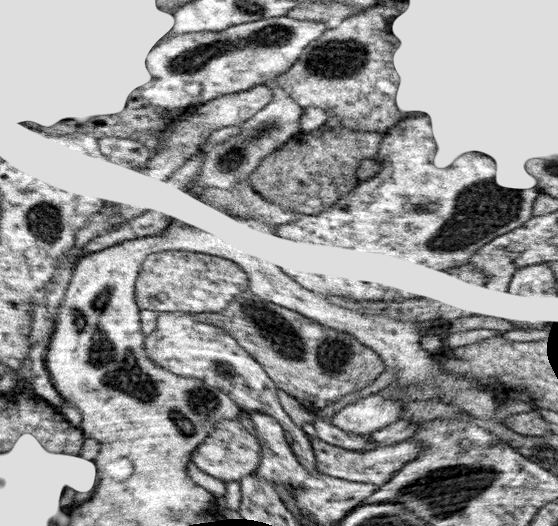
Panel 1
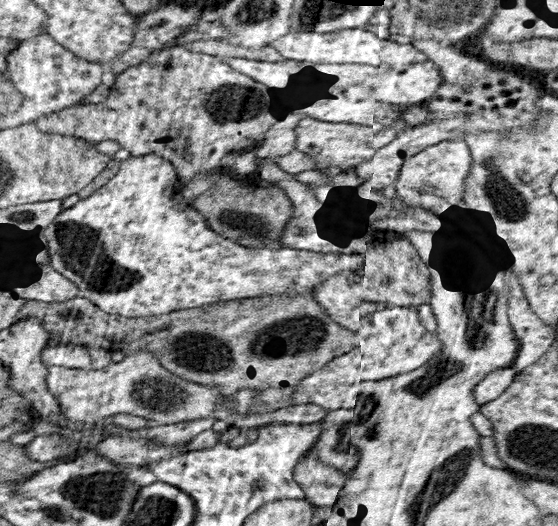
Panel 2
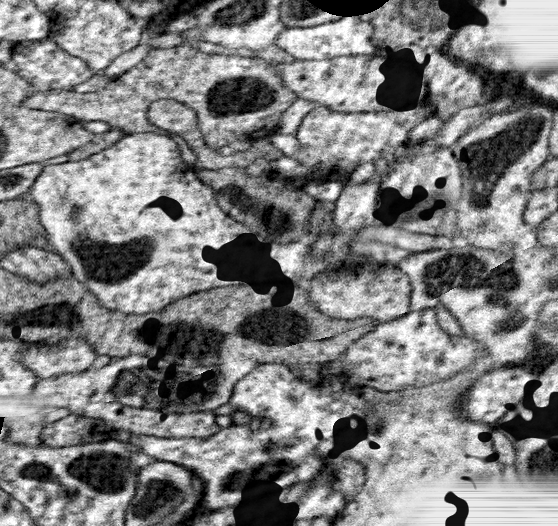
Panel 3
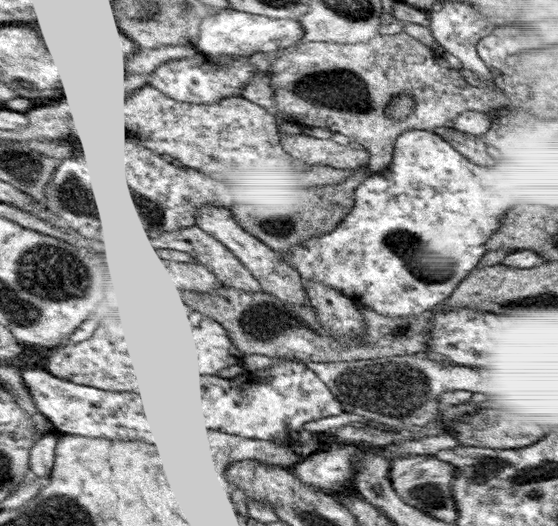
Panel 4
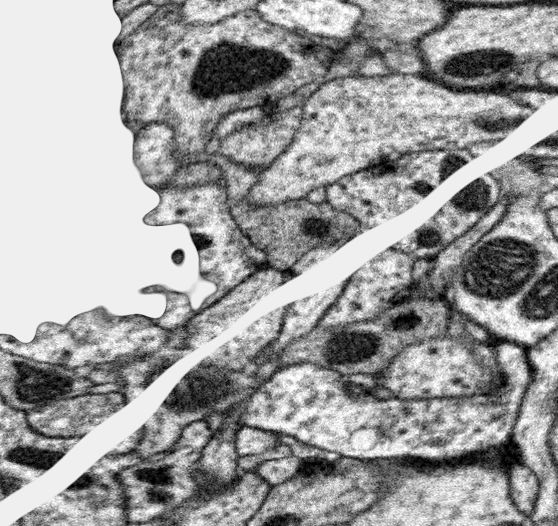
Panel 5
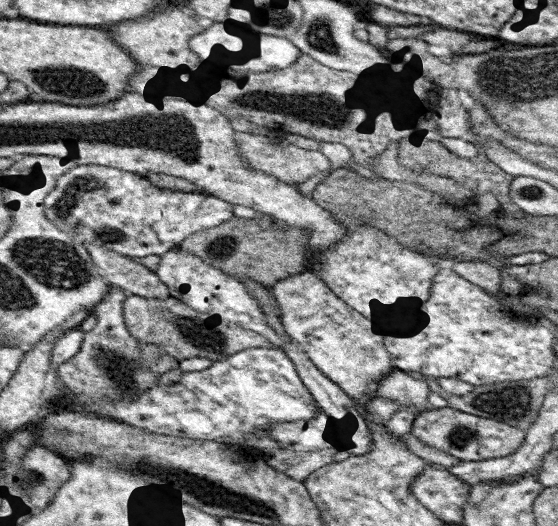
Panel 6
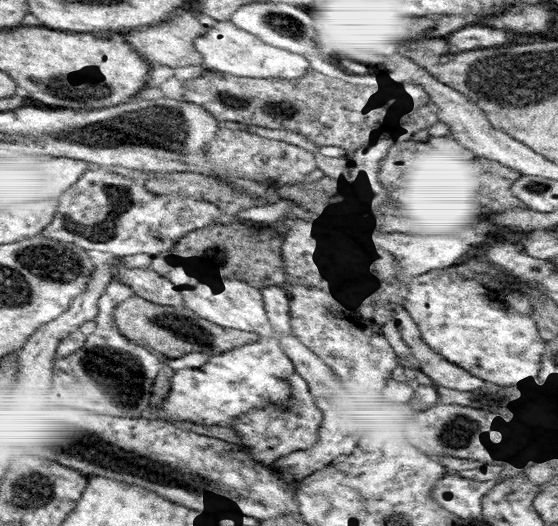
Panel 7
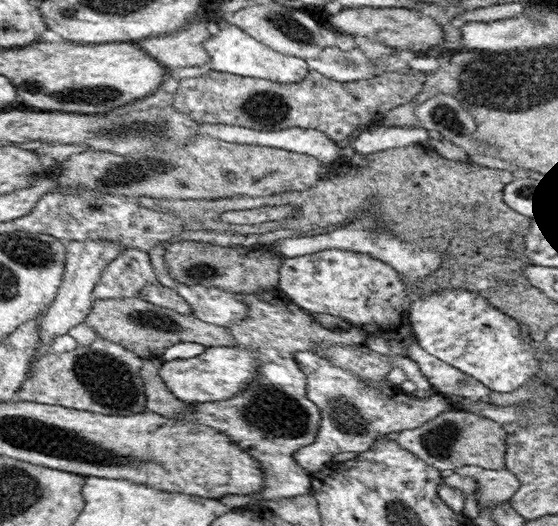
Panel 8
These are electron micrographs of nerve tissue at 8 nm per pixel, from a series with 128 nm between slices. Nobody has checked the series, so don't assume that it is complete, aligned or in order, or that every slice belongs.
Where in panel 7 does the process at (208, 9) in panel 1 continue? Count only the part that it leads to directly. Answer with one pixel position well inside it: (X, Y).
(226, 49)

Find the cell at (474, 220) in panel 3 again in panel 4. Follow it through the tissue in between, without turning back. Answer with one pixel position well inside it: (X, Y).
(14, 162)

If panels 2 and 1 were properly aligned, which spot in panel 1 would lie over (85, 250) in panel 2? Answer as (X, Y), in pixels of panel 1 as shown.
(484, 210)

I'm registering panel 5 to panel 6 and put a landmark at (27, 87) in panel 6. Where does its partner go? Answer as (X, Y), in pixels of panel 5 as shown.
(514, 75)

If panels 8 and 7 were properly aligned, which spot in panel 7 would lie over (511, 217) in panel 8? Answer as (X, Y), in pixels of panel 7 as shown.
(519, 213)

